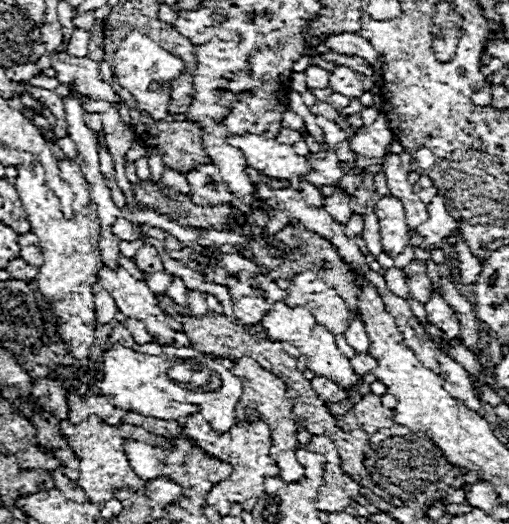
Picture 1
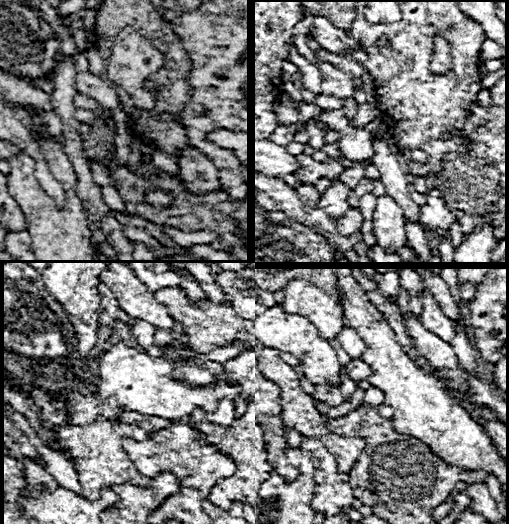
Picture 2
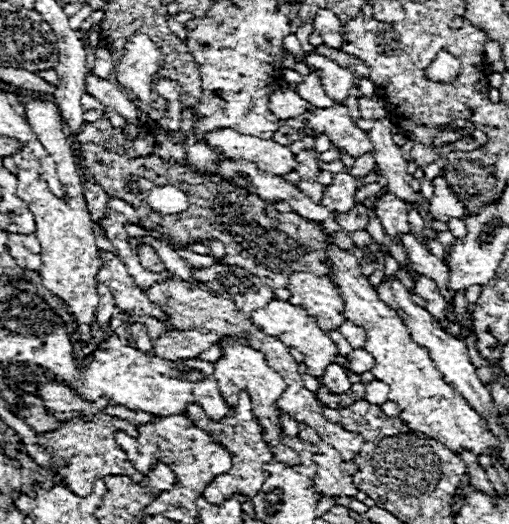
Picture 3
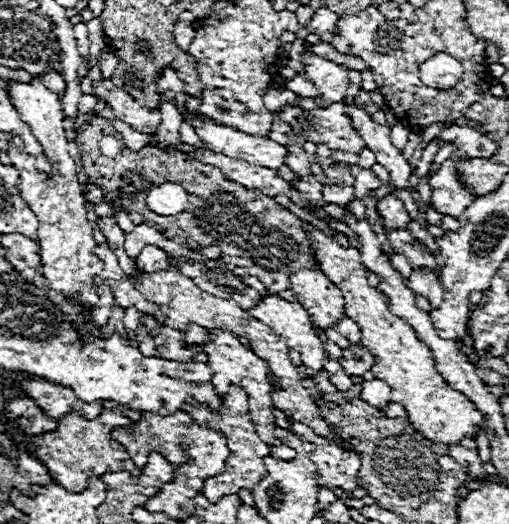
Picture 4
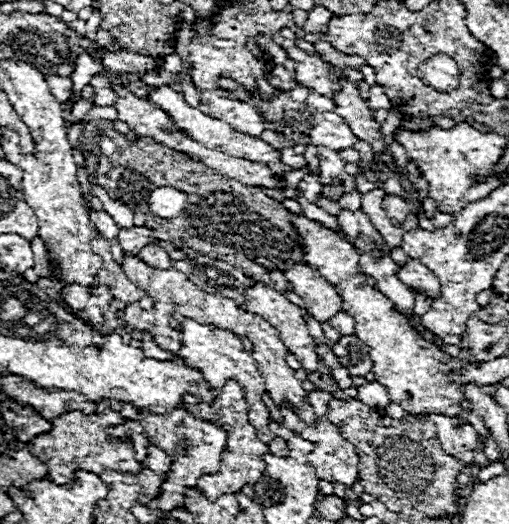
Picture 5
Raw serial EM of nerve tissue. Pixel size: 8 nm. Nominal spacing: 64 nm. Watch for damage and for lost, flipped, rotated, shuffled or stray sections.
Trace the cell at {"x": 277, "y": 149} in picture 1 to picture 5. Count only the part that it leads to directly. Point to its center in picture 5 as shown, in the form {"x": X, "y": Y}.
{"x": 210, "y": 132}

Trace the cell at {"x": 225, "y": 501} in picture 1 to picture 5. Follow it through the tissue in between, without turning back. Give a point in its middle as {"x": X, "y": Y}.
{"x": 242, "y": 465}

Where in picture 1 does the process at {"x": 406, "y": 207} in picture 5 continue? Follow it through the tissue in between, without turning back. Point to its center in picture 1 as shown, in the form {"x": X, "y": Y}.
{"x": 395, "y": 233}

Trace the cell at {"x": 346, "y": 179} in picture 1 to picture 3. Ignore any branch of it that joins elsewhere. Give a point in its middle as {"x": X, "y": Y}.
{"x": 366, "y": 164}

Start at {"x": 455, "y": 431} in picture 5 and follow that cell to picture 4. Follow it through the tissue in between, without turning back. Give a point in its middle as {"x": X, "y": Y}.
{"x": 466, "y": 453}

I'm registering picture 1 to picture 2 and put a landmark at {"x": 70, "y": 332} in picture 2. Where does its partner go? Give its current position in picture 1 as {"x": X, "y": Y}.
{"x": 67, "y": 331}

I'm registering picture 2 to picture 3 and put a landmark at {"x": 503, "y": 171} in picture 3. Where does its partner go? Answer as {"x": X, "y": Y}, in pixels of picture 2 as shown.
{"x": 499, "y": 172}

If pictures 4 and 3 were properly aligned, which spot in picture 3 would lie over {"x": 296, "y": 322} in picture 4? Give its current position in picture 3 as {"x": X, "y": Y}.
{"x": 296, "y": 322}

